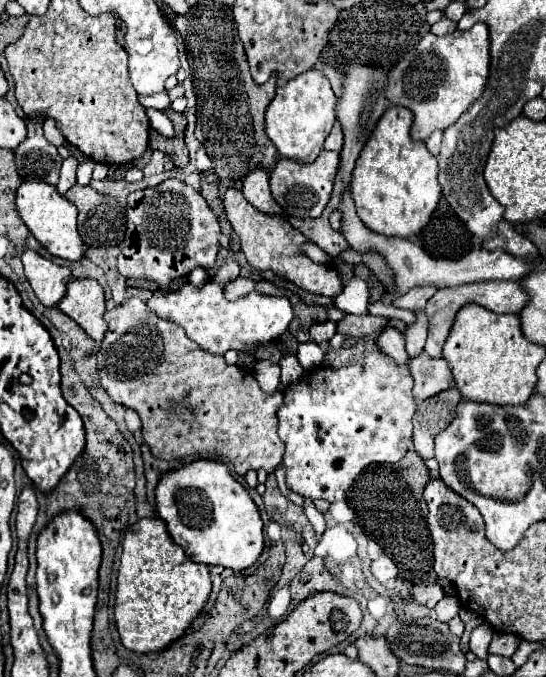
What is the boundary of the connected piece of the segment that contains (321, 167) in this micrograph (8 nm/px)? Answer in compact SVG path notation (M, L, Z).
M323 151L315 163L301 165L289 159L279 159L273 173L271 173L271 193L273 199L285 209L291 217L321 217L325 205L331 199L335 173L339 167L339 153Z

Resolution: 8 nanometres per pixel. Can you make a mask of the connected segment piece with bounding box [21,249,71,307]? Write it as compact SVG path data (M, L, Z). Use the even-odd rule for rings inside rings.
M25 249L21 259L23 259L27 281L31 283L37 299L45 307L57 305L65 295L65 287L71 279L71 269L55 265L51 259L45 259L31 249Z

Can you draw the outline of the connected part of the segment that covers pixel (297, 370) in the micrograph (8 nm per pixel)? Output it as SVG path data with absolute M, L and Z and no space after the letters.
M285 355L285 357L279 361L279 365L281 365L281 383L283 383L283 387L293 385L293 383L305 373L305 369L303 369L301 365L295 365L293 355Z

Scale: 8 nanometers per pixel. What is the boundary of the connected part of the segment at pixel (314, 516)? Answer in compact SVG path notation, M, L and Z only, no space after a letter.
M305 499L305 501L307 501L307 505L305 505L305 513L307 513L307 517L309 517L311 525L313 525L313 531L315 531L317 541L321 541L323 531L325 531L325 519L323 519L323 515L315 509L315 505L313 505L311 499Z

